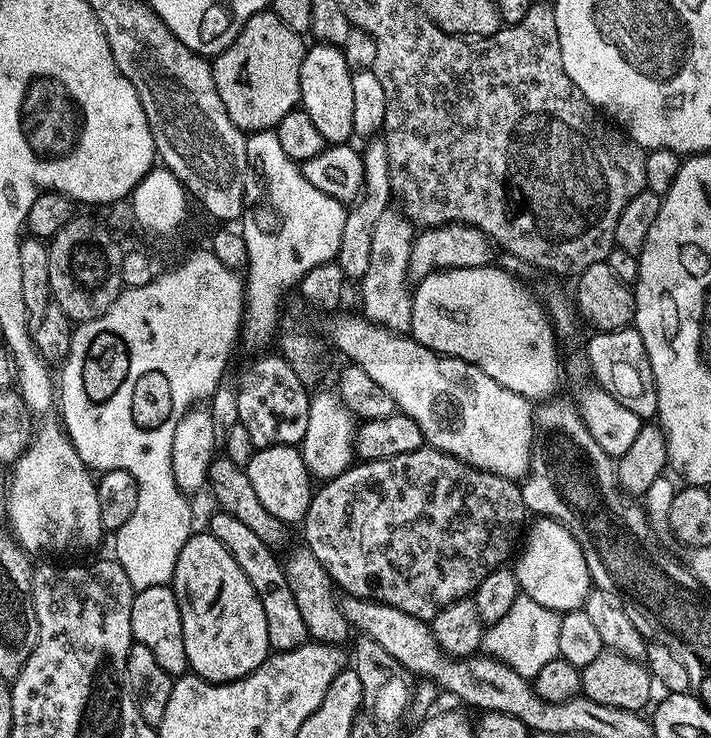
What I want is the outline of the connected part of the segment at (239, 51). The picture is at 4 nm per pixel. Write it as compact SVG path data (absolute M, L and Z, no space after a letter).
M270 10L254 14L230 42L225 52L211 61L218 98L230 114L230 122L245 134L274 130L286 114L300 104L300 75L306 51L305 37L290 30Z

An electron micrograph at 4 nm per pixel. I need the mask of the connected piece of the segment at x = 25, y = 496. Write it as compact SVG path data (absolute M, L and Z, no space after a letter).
M63 427L44 428L41 432L39 429L12 470L12 485L8 488L8 512L12 515L10 532L25 552L64 552L67 548L72 552L84 552L99 546L106 529L102 526L102 514L98 514L96 480L84 460L78 458L76 446Z

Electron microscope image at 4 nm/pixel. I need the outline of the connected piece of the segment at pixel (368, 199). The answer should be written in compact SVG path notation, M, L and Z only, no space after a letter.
M372 138L362 148L364 158L364 190L359 200L347 209L342 226L342 242L334 249L335 263L339 264L342 274L352 282L358 282L370 267L370 245L374 239L374 226L378 218L393 203L392 187L390 186L389 159L386 158L386 146L383 139Z

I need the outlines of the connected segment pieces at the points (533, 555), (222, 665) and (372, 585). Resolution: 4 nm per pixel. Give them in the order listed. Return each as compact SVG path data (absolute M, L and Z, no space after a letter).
M542 516L533 521L533 524L531 521L527 525L522 547L519 549L520 557L519 552L515 557L516 564L514 560L514 571L521 593L534 598L534 602L552 609L557 614L583 609L588 593L594 585L582 546L566 525L560 524L552 517Z
M207 530L199 532L197 531L189 536L186 546L180 548L178 562L172 565L170 587L178 598L178 610L182 614L182 642L186 642L186 658L188 659L189 669L202 679L209 680L211 684L229 684L232 680L240 680L244 676L249 676L250 673L258 666L262 666L265 660L268 659L270 649L268 646L268 635L266 634L266 610L262 610L262 602L258 598L254 586L250 586L250 578L246 578L246 574L242 574L238 562L234 562L234 558L230 554L230 550L226 550L226 546L222 546L222 542L218 542L218 538L214 538L211 532Z
M431 446L410 450L410 454L398 454L385 460L356 462L351 468L338 474L332 480L323 481L313 491L308 512L302 521L303 543L312 551L314 558L318 558L318 562L322 562L322 566L326 566L326 570L332 575L333 585L341 593L357 596L363 600L377 600L383 604L394 606L398 610L406 610L406 614L414 614L414 618L431 622L438 613L446 610L446 606L456 604L459 600L469 599L475 592L478 582L482 582L482 578L486 578L486 574L490 574L496 568L505 567L509 563L526 524L526 519L524 520L526 509L520 489L521 485L515 480L507 480L489 472L483 472L480 468L464 464L458 458L445 452L439 452L437 448Z

